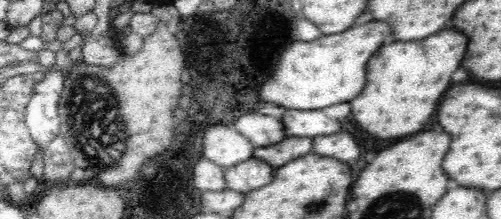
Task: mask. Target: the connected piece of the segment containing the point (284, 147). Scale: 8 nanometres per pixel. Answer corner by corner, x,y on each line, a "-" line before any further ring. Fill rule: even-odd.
284,138
276,144
254,148
254,158
258,158
274,168
284,166
290,160
296,160
312,152
310,138

